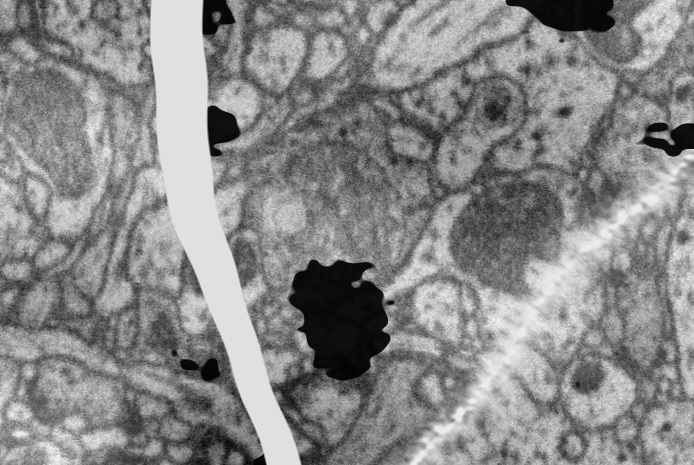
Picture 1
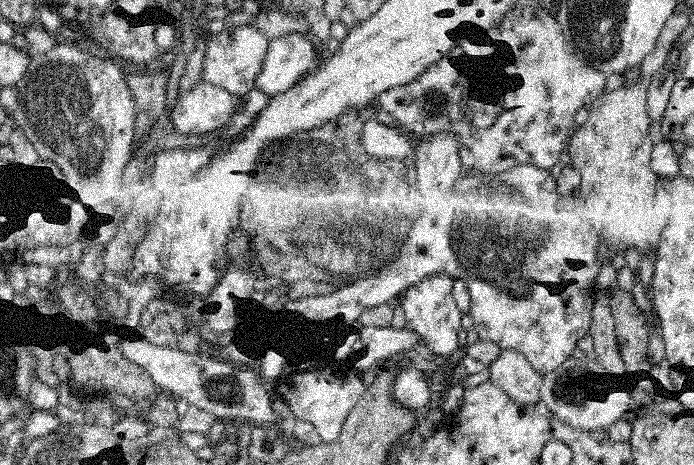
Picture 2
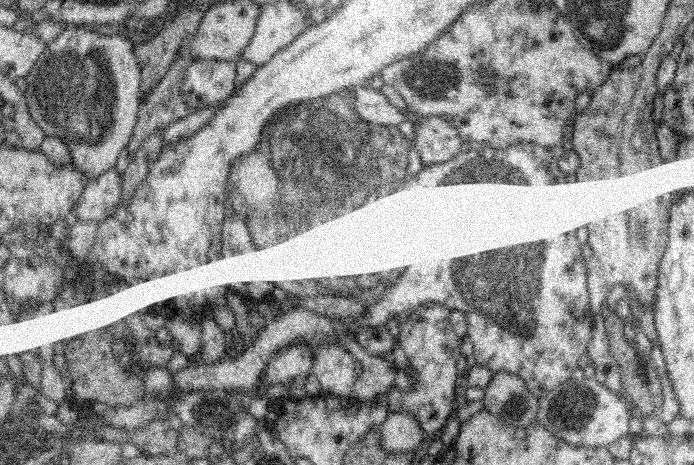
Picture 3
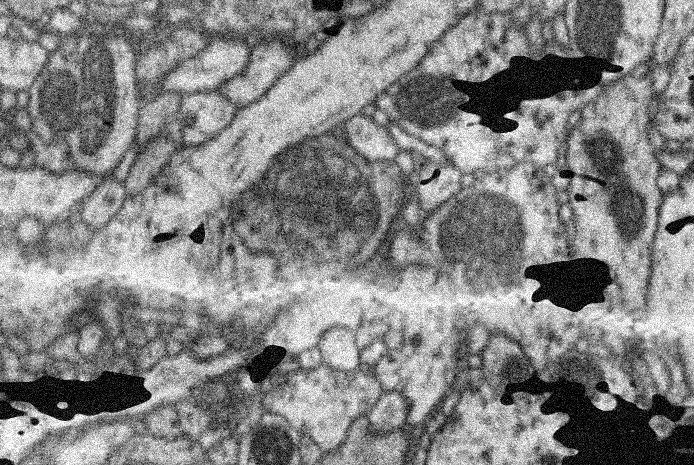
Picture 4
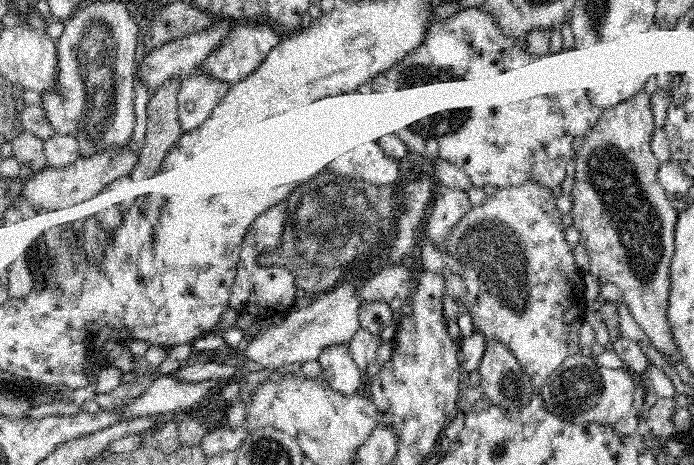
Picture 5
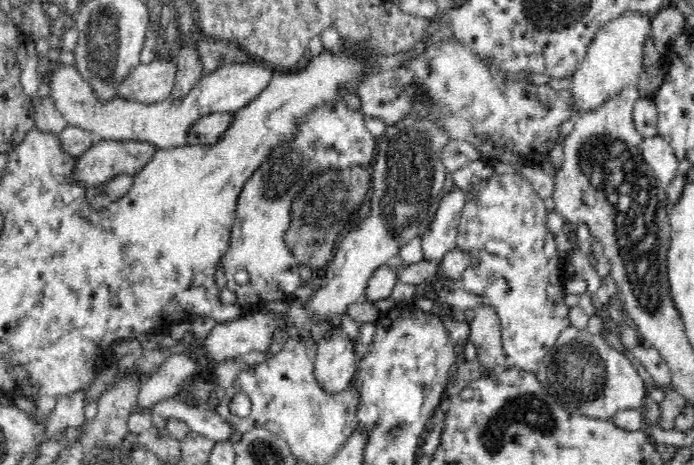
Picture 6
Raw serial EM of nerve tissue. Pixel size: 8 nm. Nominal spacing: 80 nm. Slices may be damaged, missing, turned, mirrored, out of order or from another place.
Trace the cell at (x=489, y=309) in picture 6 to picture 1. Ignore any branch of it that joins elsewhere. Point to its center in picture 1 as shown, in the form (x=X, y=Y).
(x=540, y=376)

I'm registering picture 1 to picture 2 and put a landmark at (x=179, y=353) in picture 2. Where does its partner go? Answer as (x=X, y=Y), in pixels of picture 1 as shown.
(x=148, y=364)

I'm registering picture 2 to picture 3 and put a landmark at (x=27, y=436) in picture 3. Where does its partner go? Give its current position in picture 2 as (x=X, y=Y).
(x=32, y=418)

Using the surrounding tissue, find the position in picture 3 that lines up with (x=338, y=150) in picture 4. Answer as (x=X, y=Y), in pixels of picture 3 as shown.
(x=336, y=115)

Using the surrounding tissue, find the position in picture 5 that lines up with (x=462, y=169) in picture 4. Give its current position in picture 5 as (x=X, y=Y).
(x=472, y=185)

